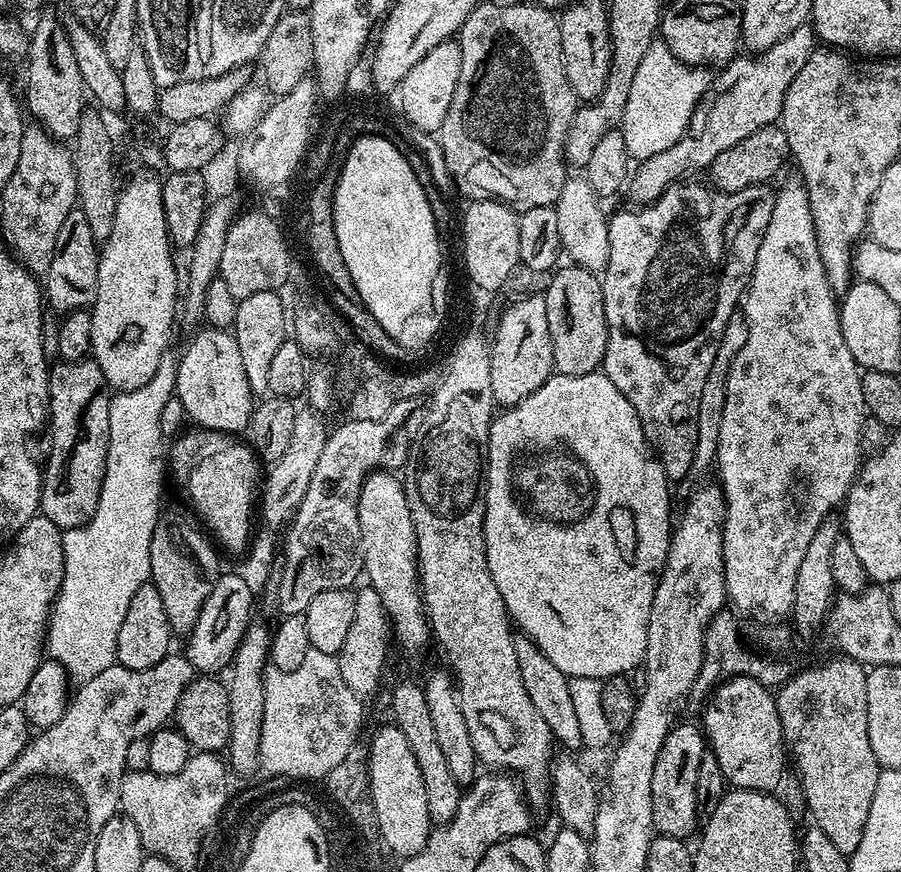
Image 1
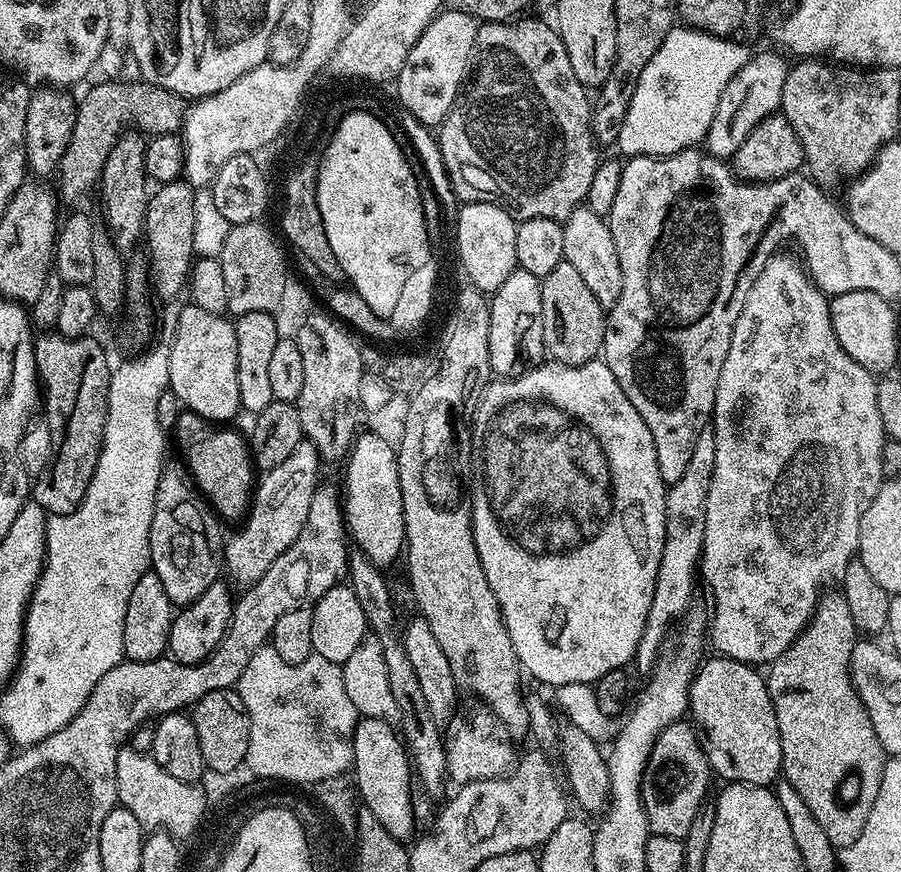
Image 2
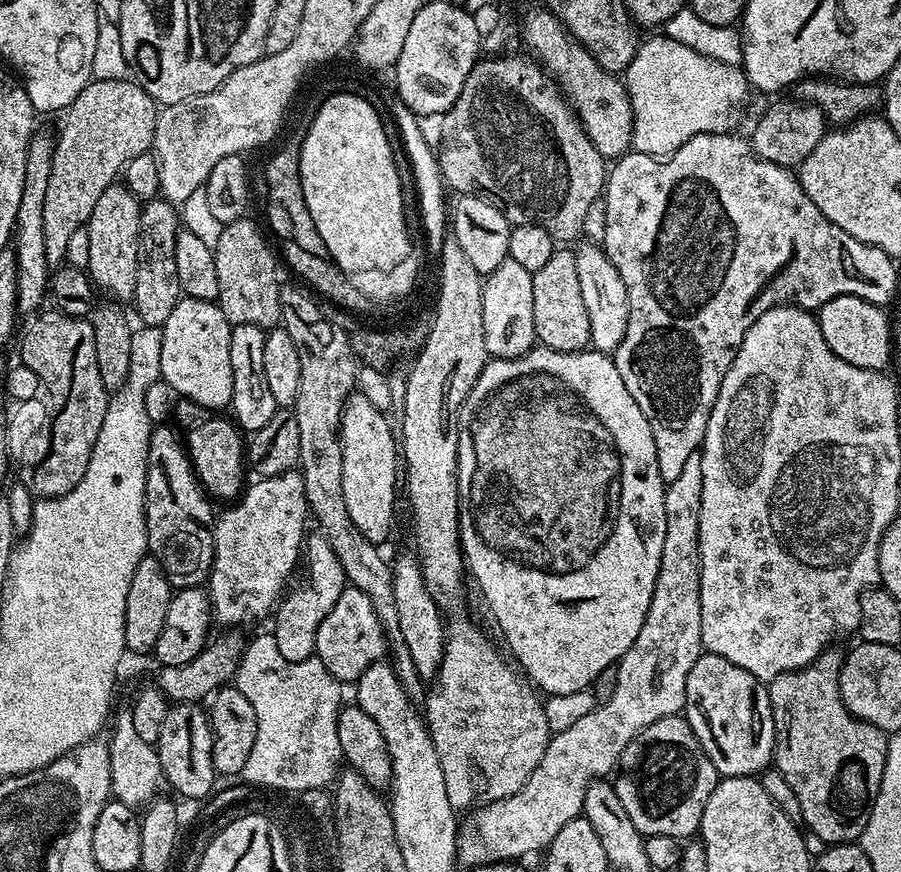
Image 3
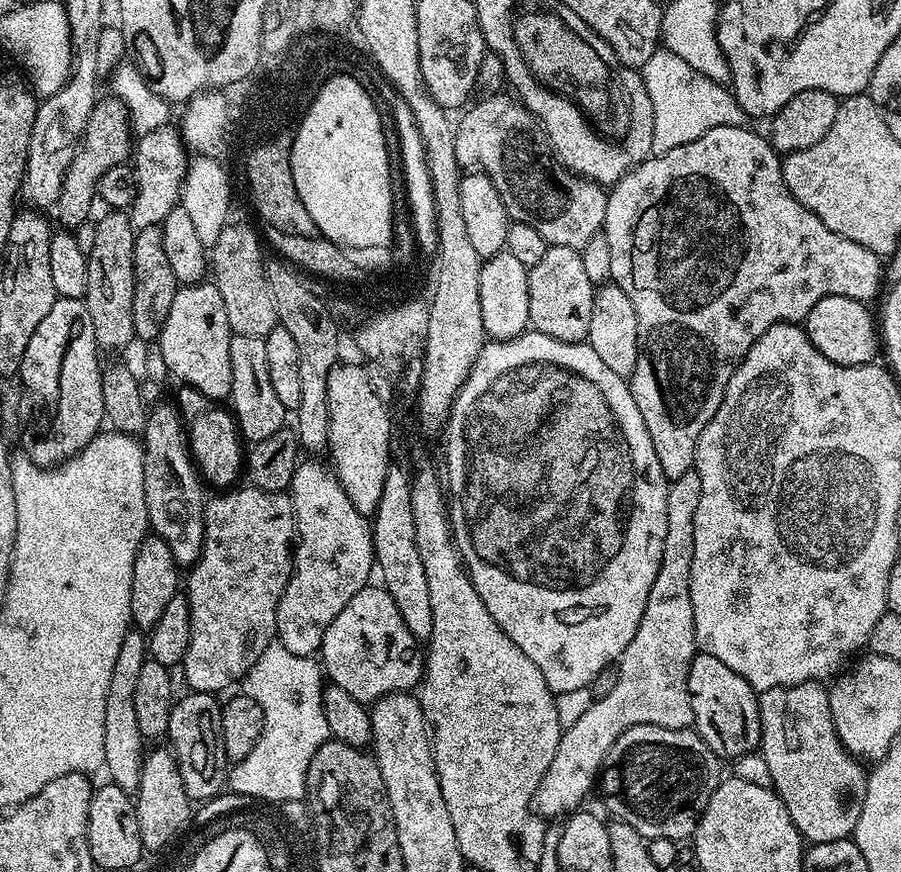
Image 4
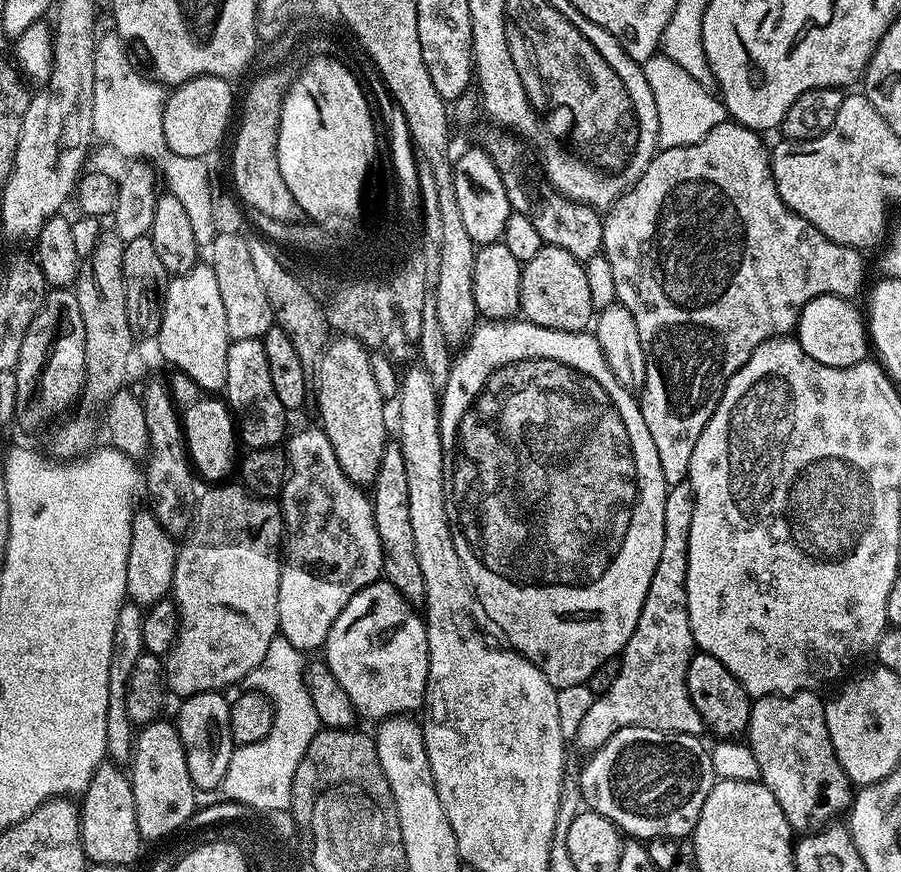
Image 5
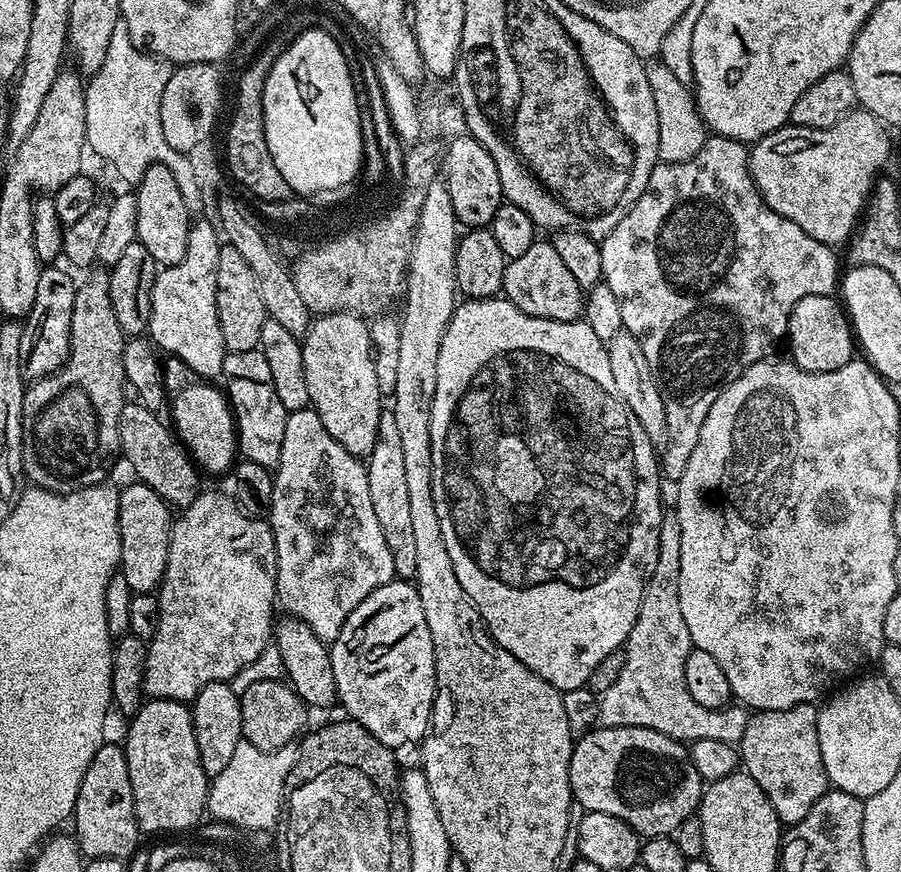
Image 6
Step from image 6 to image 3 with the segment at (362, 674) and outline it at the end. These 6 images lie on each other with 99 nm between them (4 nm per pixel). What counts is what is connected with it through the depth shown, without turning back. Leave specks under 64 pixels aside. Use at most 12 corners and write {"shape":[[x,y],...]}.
{"shape":[[346,586],[318,626],[314,656],[341,682],[385,659],[384,631]]}

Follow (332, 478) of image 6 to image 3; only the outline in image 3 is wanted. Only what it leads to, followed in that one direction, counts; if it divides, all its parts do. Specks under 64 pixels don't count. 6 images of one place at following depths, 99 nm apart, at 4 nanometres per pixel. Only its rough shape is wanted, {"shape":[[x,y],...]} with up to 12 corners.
{"shape":[[323,534],[308,573],[279,601],[271,634],[291,664],[313,659],[318,626],[346,587]]}

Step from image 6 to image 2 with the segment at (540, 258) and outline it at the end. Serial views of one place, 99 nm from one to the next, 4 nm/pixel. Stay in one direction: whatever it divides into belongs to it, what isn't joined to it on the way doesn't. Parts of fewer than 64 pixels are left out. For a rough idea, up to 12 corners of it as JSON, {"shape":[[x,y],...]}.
{"shape":[[569,260],[540,281],[545,353],[601,355],[606,310]]}

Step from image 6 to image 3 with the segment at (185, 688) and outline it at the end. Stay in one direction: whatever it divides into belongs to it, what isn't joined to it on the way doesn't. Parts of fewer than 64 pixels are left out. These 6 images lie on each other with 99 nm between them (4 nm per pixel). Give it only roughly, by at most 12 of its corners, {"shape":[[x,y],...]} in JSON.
{"shape":[[303,475],[257,479],[212,528],[224,626],[277,603],[301,559]]}

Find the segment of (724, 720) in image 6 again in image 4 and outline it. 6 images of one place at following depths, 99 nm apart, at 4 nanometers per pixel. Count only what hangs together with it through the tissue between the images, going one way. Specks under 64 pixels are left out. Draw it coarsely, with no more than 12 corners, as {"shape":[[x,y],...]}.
{"shape":[[695,470],[669,483],[666,542],[619,678],[561,731],[534,797],[577,811],[610,746],[693,727]]}

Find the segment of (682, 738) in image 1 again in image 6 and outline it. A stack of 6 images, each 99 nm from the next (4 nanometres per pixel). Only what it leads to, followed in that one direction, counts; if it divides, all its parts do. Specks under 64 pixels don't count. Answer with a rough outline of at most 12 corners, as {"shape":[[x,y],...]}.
{"shape":[[593,728],[568,781],[585,812],[672,836],[706,787],[681,741]]}

